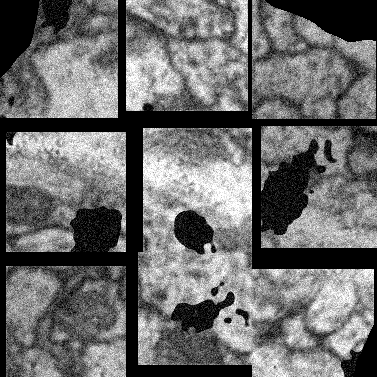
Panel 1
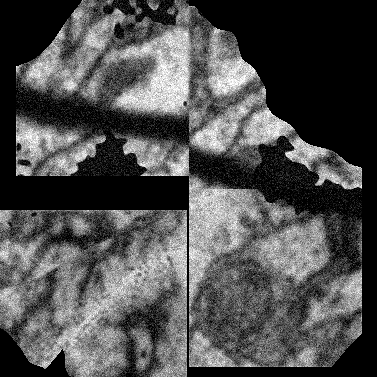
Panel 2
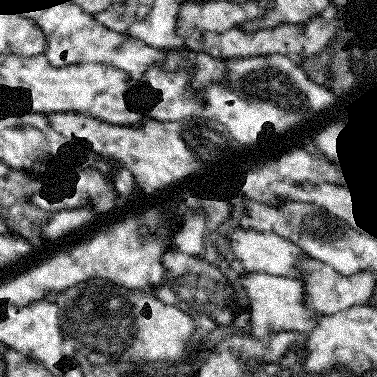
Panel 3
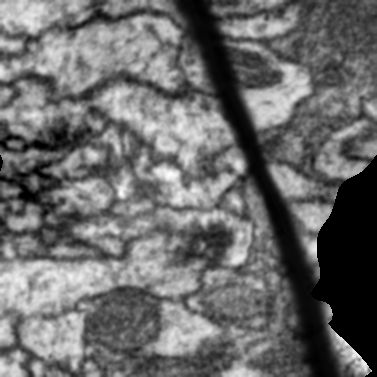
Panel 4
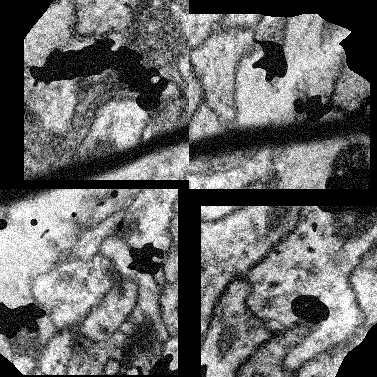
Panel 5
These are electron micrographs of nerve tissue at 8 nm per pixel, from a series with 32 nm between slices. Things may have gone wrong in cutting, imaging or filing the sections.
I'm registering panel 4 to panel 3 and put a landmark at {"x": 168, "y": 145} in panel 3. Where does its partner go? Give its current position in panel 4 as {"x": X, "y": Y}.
{"x": 208, "y": 119}

